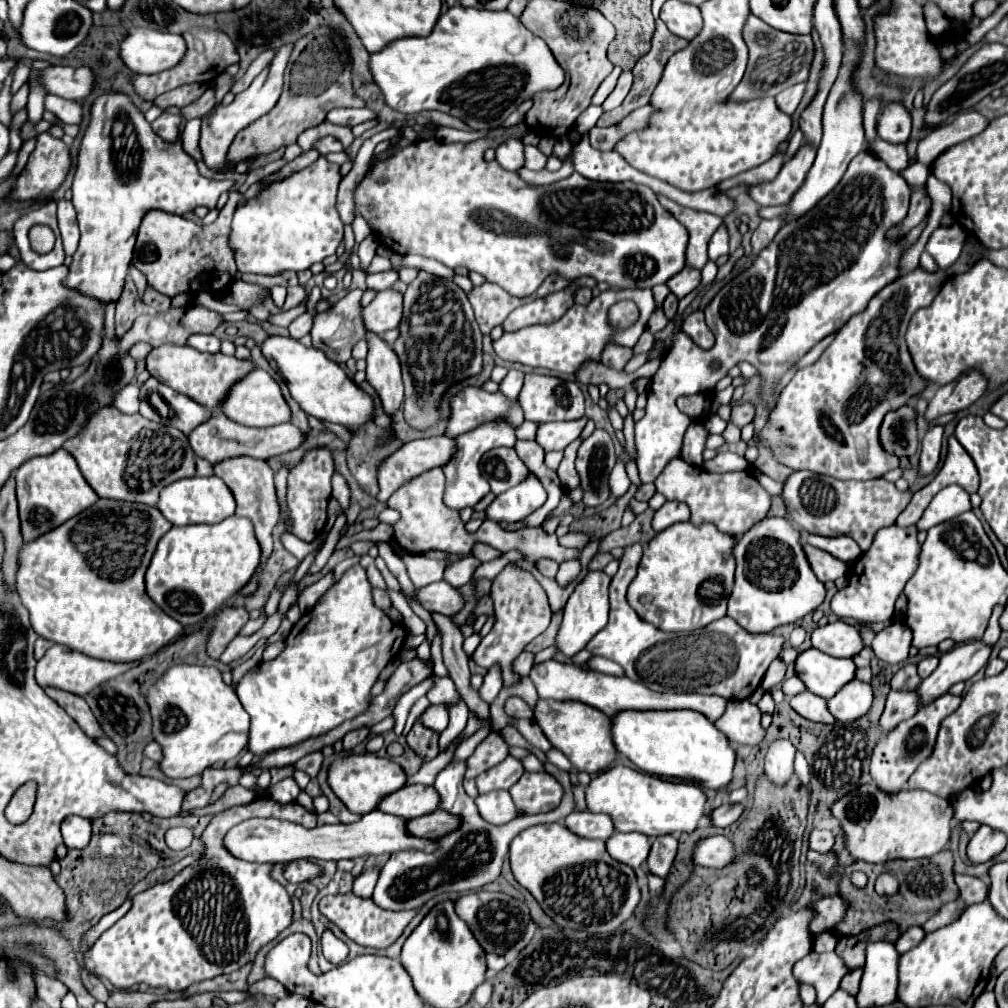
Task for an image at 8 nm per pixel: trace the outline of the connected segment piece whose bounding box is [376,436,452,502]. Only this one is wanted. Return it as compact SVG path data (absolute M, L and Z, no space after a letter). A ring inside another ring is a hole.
M434 436L402 444L378 466L377 500L386 502L390 494L394 494L394 490L404 486L418 474L442 466L444 462L448 462L448 458L452 458L452 438L448 436Z

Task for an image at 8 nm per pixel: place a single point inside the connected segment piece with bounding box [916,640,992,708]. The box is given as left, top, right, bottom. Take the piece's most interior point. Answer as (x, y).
(958, 665)

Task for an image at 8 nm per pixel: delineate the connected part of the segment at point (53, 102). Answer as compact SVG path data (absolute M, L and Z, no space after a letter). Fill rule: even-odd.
M52 94L44 98L44 108L52 114L56 114L66 124L80 124L82 120L82 108L74 100L62 100Z

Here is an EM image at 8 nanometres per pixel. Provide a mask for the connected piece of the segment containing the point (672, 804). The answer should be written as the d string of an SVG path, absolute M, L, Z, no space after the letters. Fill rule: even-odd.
M612 766L598 774L586 788L586 804L590 812L610 814L616 832L642 832L650 838L664 834L690 834L698 828L700 818L706 814L706 792L692 782L672 782L652 776L628 766Z

